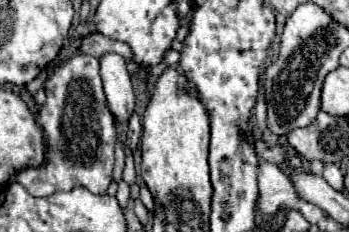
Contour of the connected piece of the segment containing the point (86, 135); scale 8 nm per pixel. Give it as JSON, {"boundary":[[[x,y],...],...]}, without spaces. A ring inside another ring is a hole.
{"boundary":[[[78,53],[74,57],[70,57],[48,81],[46,81],[46,103],[42,105],[40,113],[38,113],[38,125],[42,125],[44,129],[44,135],[48,137],[48,143],[46,143],[46,161],[42,167],[28,167],[28,169],[20,169],[16,173],[16,181],[34,197],[48,197],[52,193],[58,193],[58,191],[70,191],[74,187],[84,187],[92,193],[106,193],[108,185],[112,183],[112,167],[114,167],[114,143],[116,143],[116,121],[114,121],[114,115],[110,113],[108,105],[106,105],[106,95],[102,91],[102,81],[100,81],[100,75],[98,75],[98,59],[92,57],[92,55],[86,55],[86,53]]]}

